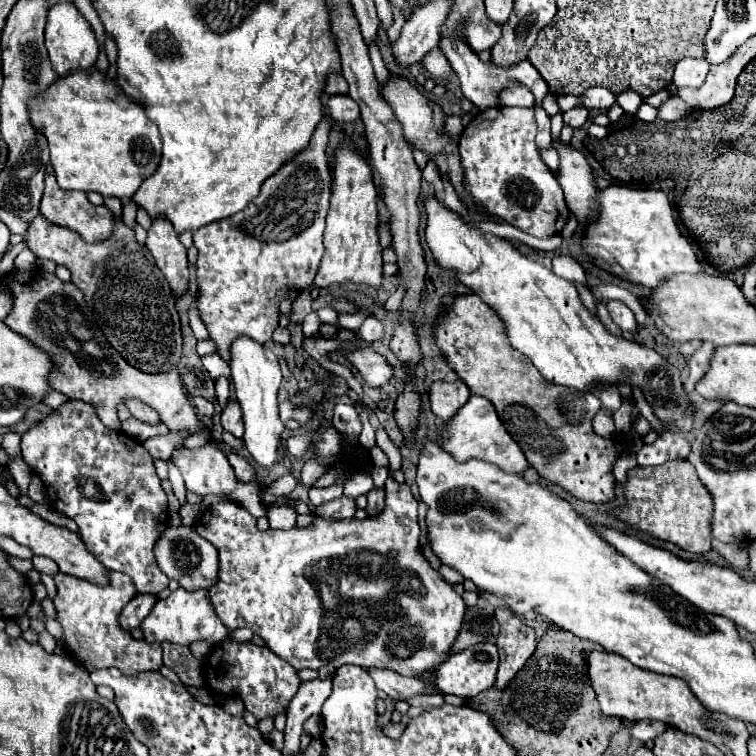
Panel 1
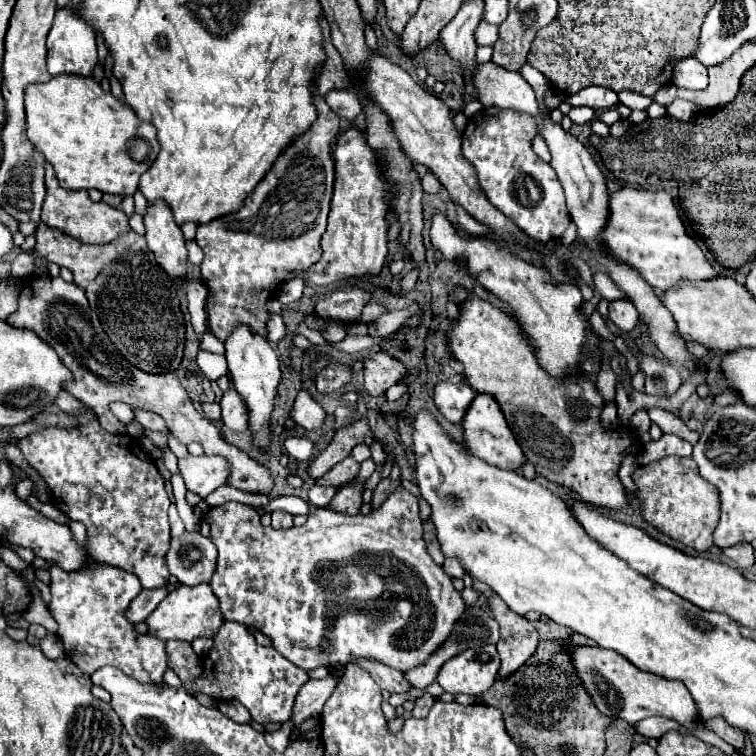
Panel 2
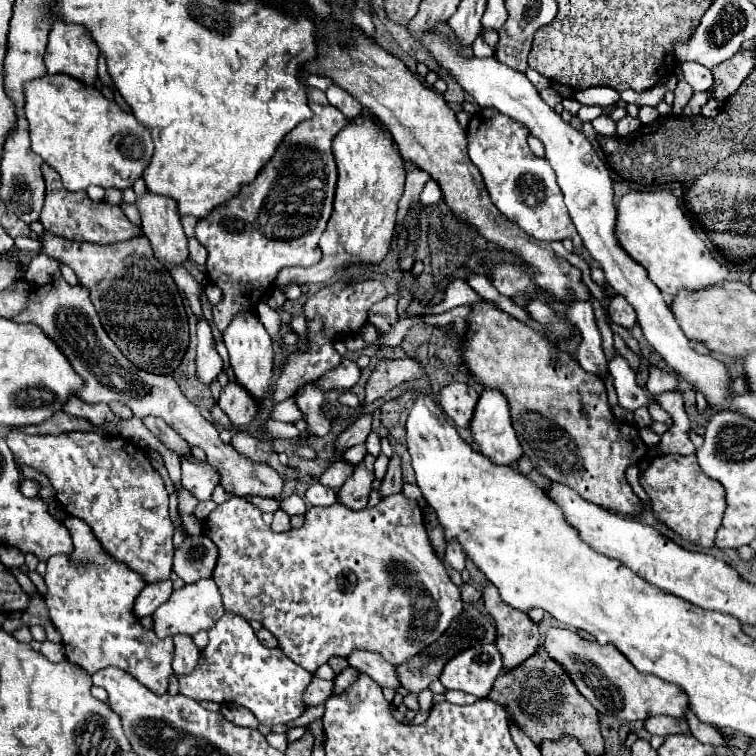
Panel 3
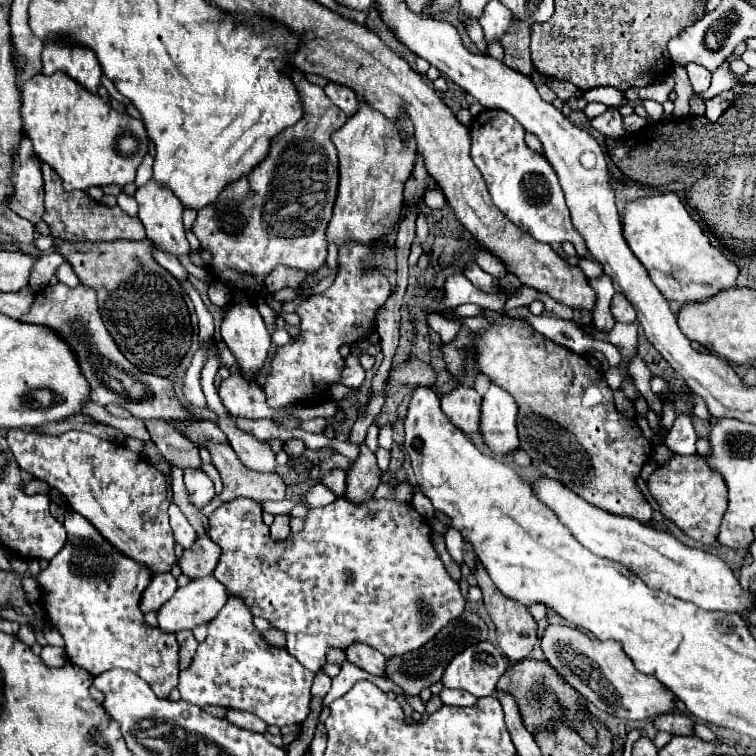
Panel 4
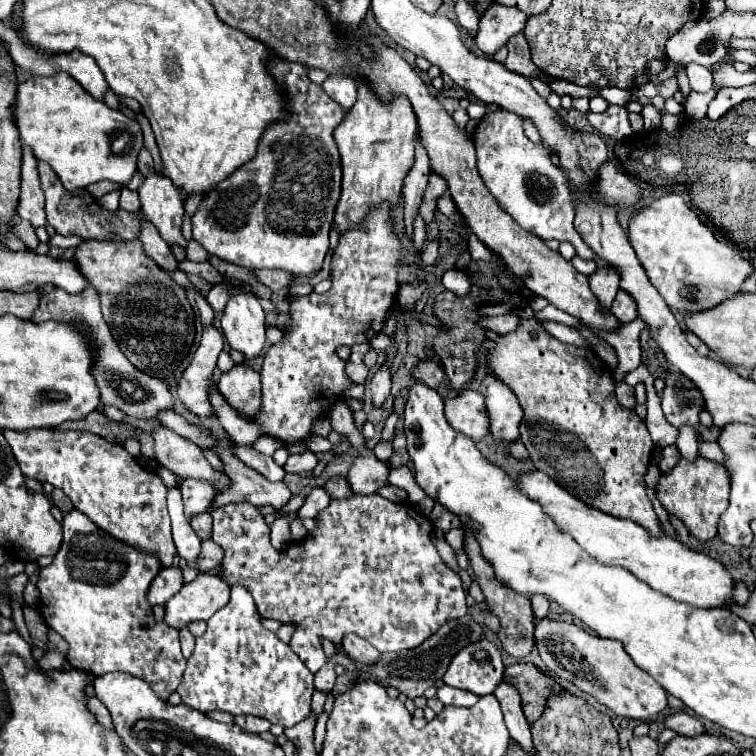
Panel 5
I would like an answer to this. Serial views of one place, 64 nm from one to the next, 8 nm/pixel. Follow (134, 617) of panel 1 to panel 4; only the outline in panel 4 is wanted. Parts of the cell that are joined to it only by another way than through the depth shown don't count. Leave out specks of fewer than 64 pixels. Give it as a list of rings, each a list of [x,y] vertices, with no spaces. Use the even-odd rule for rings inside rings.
[[[164,572],[160,576],[154,576],[148,584],[148,588],[144,590],[142,594],[142,610],[144,612],[150,612],[150,610],[158,610],[164,602],[168,602],[174,592],[178,590],[178,582],[176,578],[172,576],[172,572]]]

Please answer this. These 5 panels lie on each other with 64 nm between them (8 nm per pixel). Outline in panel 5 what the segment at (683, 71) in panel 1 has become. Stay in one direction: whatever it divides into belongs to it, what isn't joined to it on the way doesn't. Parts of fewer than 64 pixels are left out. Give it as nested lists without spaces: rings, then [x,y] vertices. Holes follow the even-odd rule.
[[[688,64],[686,74],[690,78],[690,88],[694,92],[708,92],[712,88],[712,72],[700,64]]]

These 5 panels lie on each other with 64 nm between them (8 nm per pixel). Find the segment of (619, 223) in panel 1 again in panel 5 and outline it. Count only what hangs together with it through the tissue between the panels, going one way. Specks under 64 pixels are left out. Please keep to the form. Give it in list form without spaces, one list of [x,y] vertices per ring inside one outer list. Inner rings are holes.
[[[666,194],[640,210],[630,220],[630,242],[650,282],[662,294],[668,308],[688,314],[704,312],[732,298],[754,272],[752,260],[744,258],[730,242],[718,240],[678,194]]]

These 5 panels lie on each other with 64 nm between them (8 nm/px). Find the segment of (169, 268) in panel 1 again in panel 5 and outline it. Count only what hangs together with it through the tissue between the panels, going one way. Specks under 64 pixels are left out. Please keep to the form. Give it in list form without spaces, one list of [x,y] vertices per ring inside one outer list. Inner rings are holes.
[[[148,174],[146,182],[138,188],[140,194],[140,210],[144,212],[146,220],[150,220],[160,236],[168,244],[180,244],[186,246],[186,240],[180,232],[182,226],[182,214],[184,204],[180,198],[178,188],[160,174]]]

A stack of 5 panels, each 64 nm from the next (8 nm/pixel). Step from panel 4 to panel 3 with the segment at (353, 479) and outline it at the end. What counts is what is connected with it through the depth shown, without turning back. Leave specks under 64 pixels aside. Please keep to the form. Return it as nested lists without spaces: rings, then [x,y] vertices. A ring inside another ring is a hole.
[[[366,454],[364,460],[354,466],[352,476],[344,482],[344,486],[338,492],[338,502],[354,510],[366,508],[374,482],[374,460],[376,458],[372,454]]]

